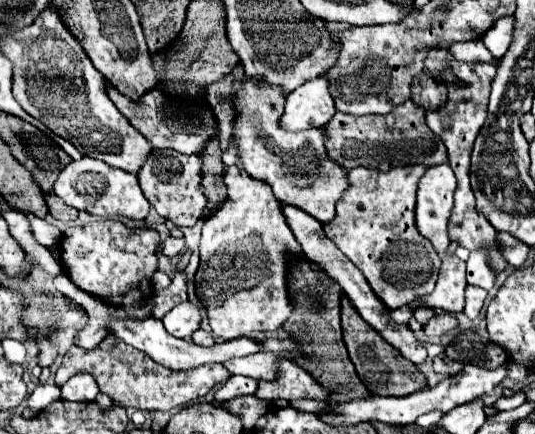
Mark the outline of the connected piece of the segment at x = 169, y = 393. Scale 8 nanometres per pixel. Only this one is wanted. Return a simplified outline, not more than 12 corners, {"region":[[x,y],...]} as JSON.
{"region":[[108,335],[94,351],[72,345],[64,385],[92,373],[114,405],[168,411],[202,399],[222,363],[172,371]]}

